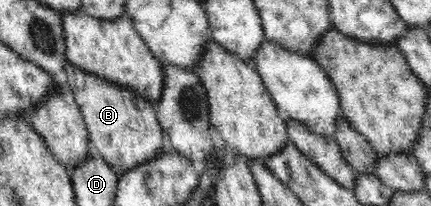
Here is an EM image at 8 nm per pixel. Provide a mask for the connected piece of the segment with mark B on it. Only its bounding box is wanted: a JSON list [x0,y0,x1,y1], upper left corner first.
[62,63,167,174]

